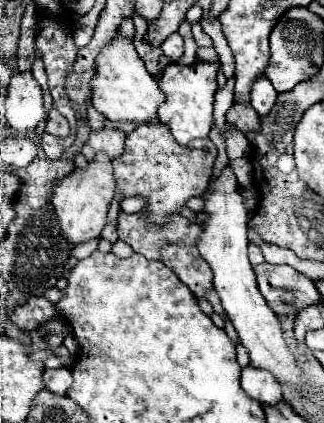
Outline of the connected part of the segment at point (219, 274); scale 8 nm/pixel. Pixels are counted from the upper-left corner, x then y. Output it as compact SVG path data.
M229 165L219 173L219 177L215 177L209 183L209 191L203 195L203 199L205 199L203 211L209 215L209 219L201 225L203 233L197 237L199 253L213 271L213 285L221 297L225 313L235 325L241 343L249 351L251 365L271 371L279 381L285 381L295 391L303 389L303 377L299 377L299 369L295 369L295 359L291 357L291 351L285 347L277 315L269 309L267 301L259 293L253 267L247 259L249 213L243 203L243 197L239 195L237 177Z

